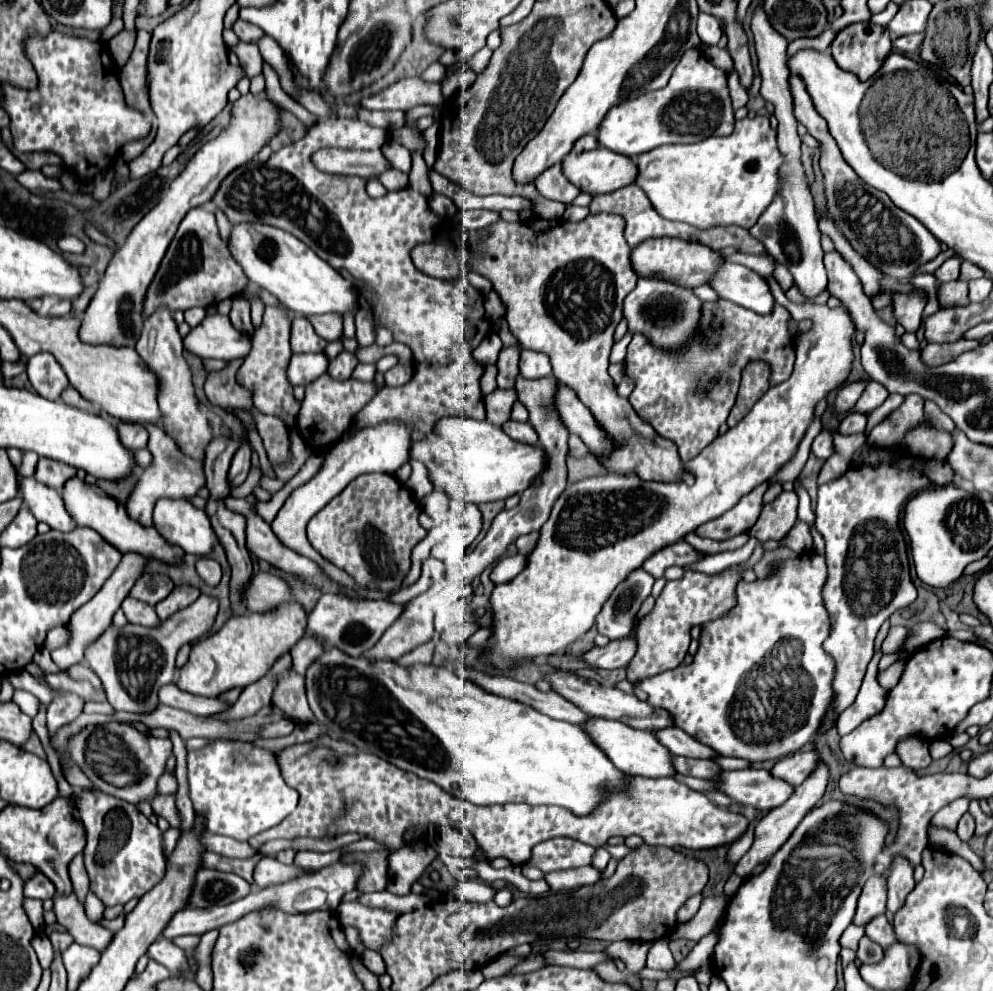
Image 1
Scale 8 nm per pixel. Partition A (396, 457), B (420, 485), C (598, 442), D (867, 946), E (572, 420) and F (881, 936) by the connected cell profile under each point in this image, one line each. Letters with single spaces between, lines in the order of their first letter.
A
B
C E
D
F

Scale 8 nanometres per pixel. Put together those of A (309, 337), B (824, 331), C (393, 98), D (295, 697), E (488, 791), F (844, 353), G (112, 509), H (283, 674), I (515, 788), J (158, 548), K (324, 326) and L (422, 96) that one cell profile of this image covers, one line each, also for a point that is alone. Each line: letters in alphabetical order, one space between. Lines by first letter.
A
B F
C L
D H
E I
G J
K

